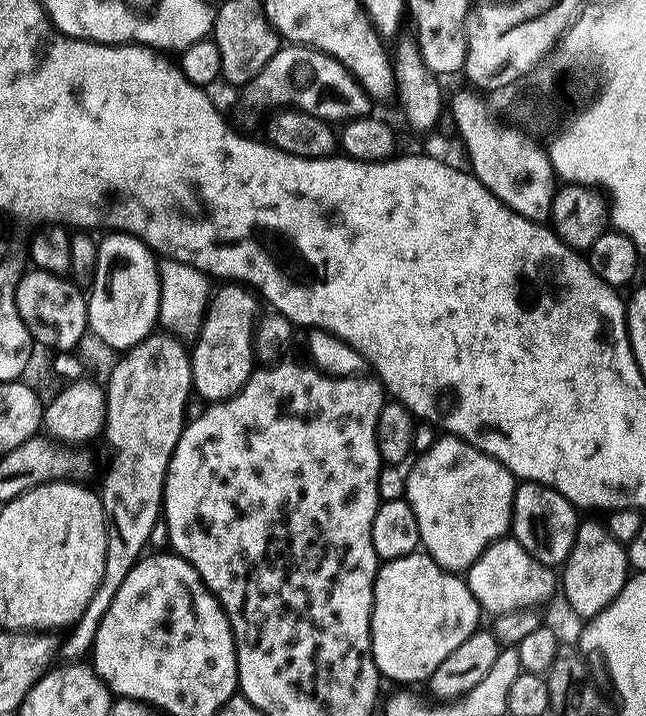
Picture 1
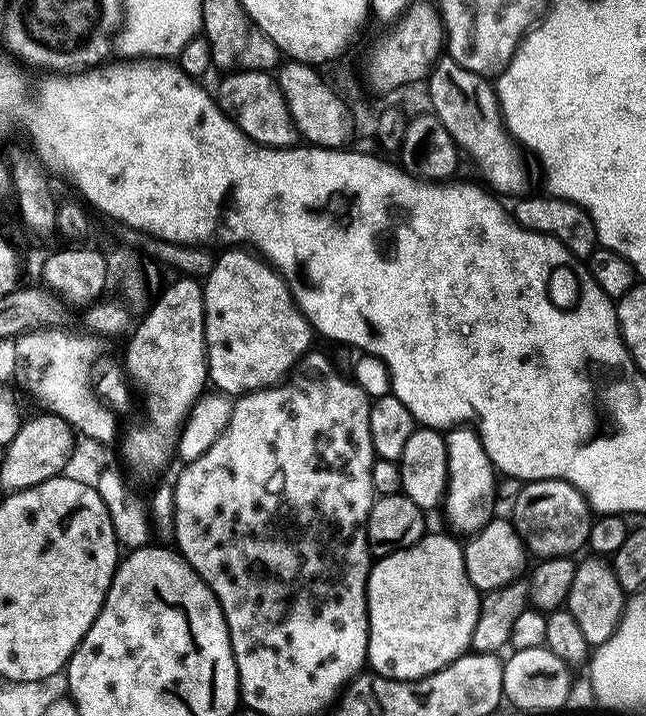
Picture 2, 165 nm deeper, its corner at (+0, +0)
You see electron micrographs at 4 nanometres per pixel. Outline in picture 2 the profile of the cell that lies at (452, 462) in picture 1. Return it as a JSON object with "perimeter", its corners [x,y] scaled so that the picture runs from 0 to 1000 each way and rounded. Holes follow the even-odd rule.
{"perimeter":[[[707,595],[692,605],[693,668],[684,687],[684,709],[698,742],[735,746],[763,725],[762,708],[768,704],[768,669],[771,661],[763,654],[741,609],[724,595]]]}

